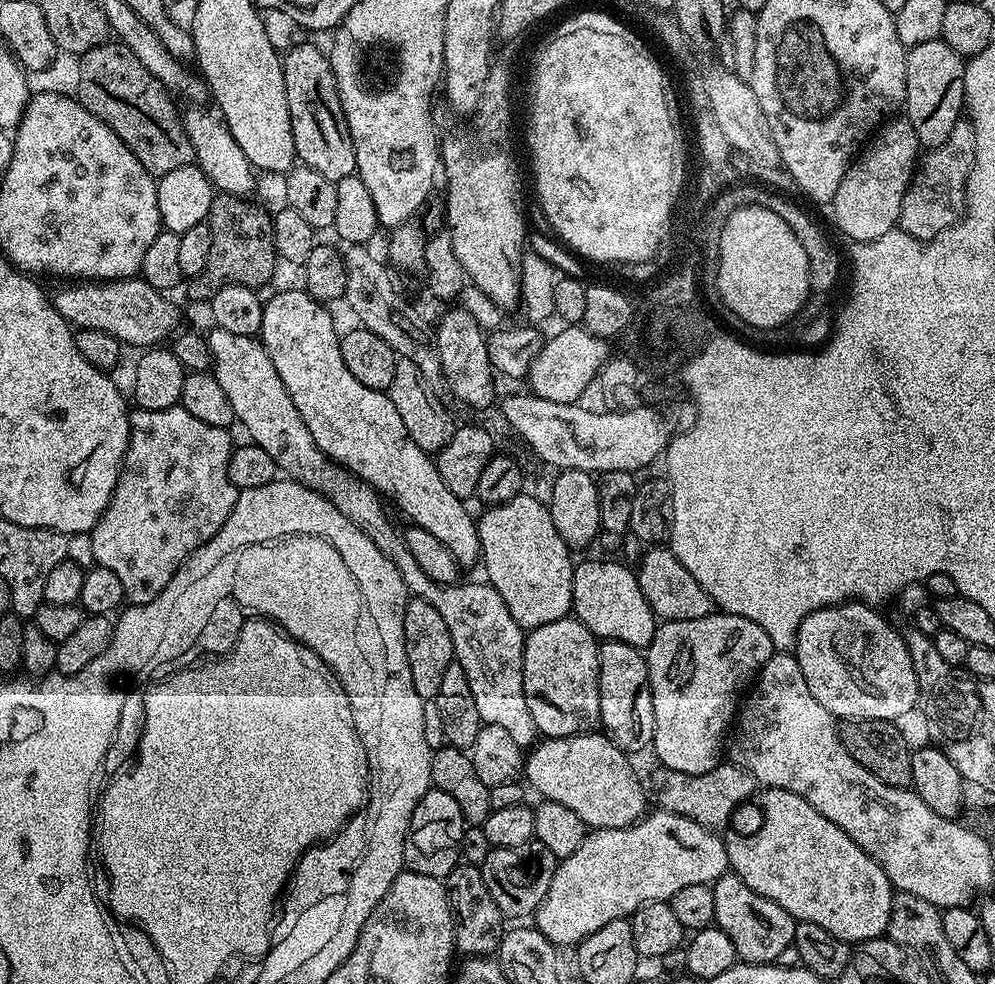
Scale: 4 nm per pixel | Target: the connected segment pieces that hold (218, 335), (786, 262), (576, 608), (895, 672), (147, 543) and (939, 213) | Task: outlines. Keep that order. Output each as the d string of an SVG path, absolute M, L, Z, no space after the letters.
M218 327L211 331L206 336L208 352L212 356L210 371L218 386L222 386L230 406L234 406L239 427L248 431L247 439L262 446L285 477L297 480L334 502L334 506L342 510L350 522L357 524L362 534L366 534L366 538L370 538L370 542L374 542L390 562L396 564L409 593L417 600L430 602L430 606L442 614L446 626L450 626L450 638L456 647L455 663L466 670L466 679L470 682L481 721L502 726L502 730L507 730L511 740L518 742L520 748L531 749L537 743L538 733L530 706L526 706L522 682L526 632L518 622L514 622L510 610L506 610L502 594L487 582L457 582L445 586L426 578L418 562L414 562L410 555L401 529L396 529L391 518L384 513L380 493L359 480L353 472L334 463L316 445L310 430L306 430L306 422L302 422L302 414L298 414L298 406L294 406L294 398L290 398L290 390L282 386L282 378L278 378L278 370L274 370L274 362L270 362L270 354L259 339L246 334L230 334L230 330Z
M757 204L740 207L730 214L722 230L720 265L714 273L714 280L725 306L733 312L736 320L767 330L784 328L793 317L799 316L802 307L809 303L812 291L810 262L806 250L802 250L802 242L798 242L794 230L790 230L774 210L766 210Z
M604 558L608 560L584 560L575 565L572 570L572 612L575 619L581 620L581 622L592 631L592 635L599 638L601 641L605 640L617 640L618 642L626 642L630 646L644 650L647 649L648 643L654 638L656 629L658 627L658 617L655 616L650 610L650 606L646 602L646 598L642 594L642 586L638 582L636 572L633 569L628 569L624 564L615 564L612 558Z
M863 602L832 604L811 612L796 632L794 655L810 694L841 721L896 722L918 704L916 675L904 637L876 612Z
M179 406L166 410L136 408L128 421L132 433L124 466L120 469L120 480L100 521L93 526L90 539L92 556L96 559L93 561L99 567L114 570L118 582L122 582L125 601L134 605L154 602L154 598L166 590L170 578L174 578L188 555L222 530L222 522L226 522L230 510L234 510L238 490L228 477L228 459L234 447L233 433L229 429L206 426L206 422Z
M961 118L954 126L950 138L942 146L927 149L919 157L902 198L899 231L910 234L919 240L930 241L948 228L953 228L964 214L966 182L974 166L974 130L967 118Z

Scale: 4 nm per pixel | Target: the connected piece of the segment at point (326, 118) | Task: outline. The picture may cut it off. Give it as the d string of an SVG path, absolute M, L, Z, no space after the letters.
M296 42L283 53L282 63L286 82L286 106L290 106L290 126L294 130L294 146L299 163L304 164L307 168L318 170L318 174L323 174L325 178L335 181L353 175L356 170L354 142L350 138L350 130L342 110L329 53L325 49L323 52L316 44Z

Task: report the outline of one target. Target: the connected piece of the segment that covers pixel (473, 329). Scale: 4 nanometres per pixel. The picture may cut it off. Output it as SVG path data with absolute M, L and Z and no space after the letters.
M456 308L453 312L448 312L440 320L440 325L435 325L434 335L436 344L440 347L440 357L442 358L442 374L446 378L450 392L456 396L461 396L472 408L493 407L497 399L496 384L492 381L494 369L488 357L488 336L480 329L480 324L476 321L476 316L472 312L467 312L464 308Z

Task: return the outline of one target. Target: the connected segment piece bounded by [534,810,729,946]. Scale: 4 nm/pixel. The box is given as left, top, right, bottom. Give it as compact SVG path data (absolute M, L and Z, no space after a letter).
M649 811L635 824L625 828L597 828L589 831L582 846L578 846L574 854L557 863L550 890L546 890L546 898L534 913L534 927L550 943L557 946L575 946L590 934L594 934L594 930L602 930L606 922L631 917L643 904L671 901L672 896L685 886L713 885L719 876L729 871L726 846L717 833L698 826L698 822L682 814L655 811Z

